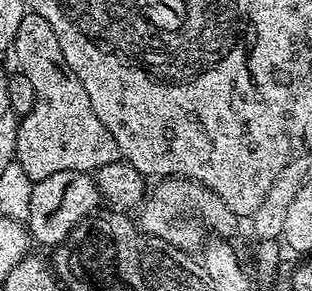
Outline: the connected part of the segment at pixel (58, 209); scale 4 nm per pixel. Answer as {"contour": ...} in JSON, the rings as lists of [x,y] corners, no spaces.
{"contour":[[[69,170],[68,172],[56,172],[56,176],[44,176],[44,180],[33,183],[30,210],[26,222],[28,233],[35,243],[49,248],[57,248],[65,242],[66,237],[91,214],[99,209],[98,202],[103,201],[102,193],[98,190],[97,181],[87,171]]]}

